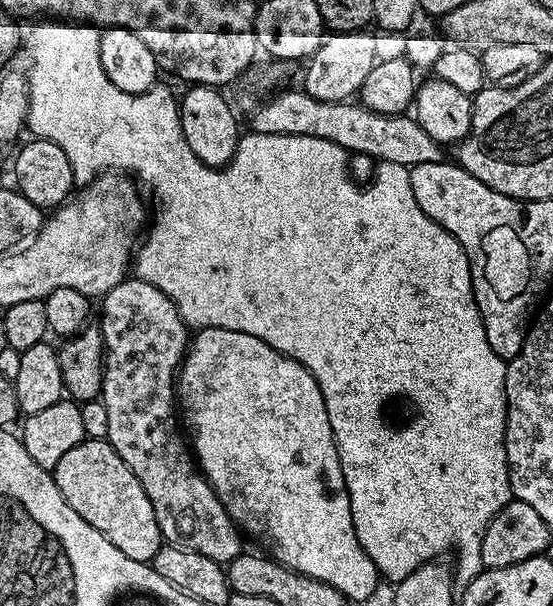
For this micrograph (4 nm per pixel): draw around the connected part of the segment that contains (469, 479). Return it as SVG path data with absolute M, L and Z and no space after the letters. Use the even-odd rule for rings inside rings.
M85 22L32 24L35 25L31 33L25 36L27 52L31 55L31 72L26 73L26 131L31 131L32 137L57 142L57 146L61 146L62 152L69 157L69 166L73 166L76 185L89 185L104 172L114 170L134 178L144 189L147 187L155 195L155 204L159 209L156 212L154 209L151 233L150 228L146 233L147 241L145 236L134 253L134 275L164 292L179 309L188 329L220 328L253 334L253 338L261 338L261 342L273 346L273 350L301 362L301 366L313 374L325 398L325 410L329 410L329 426L333 426L337 458L341 462L341 474L349 490L349 506L357 542L361 542L365 554L369 554L384 581L391 580L392 585L397 585L409 578L413 570L442 557L442 552L452 548L455 551L454 563L457 565L453 572L456 589L468 588L479 573L484 571L481 542L489 522L513 499L507 473L507 451L503 445L503 431L507 421L507 366L500 356L493 354L493 346L489 346L489 338L485 338L485 326L481 322L471 285L471 263L467 260L465 250L440 224L433 222L433 218L429 218L421 206L417 206L417 198L413 198L410 171L397 162L382 162L374 169L370 181L360 186L348 168L349 154L341 146L325 138L252 131L240 135L237 150L224 168L210 168L201 162L201 158L197 158L197 154L193 154L193 150L189 150L189 142L185 142L185 134L181 130L180 101L163 82L155 83L149 91L141 94L129 94L109 82L109 74L105 74L105 66L101 66L98 27ZM398 396L408 400L419 411L404 428L394 428L383 417L387 400L395 400Z

